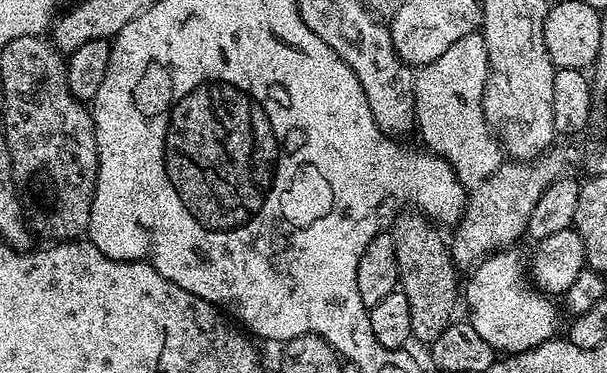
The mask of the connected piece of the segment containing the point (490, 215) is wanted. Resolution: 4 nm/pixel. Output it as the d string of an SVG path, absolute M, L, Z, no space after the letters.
M554 145L539 155L538 158L529 160L507 160L501 162L500 168L490 178L473 188L465 198L464 211L455 224L456 231L454 239L450 241L453 262L457 268L475 268L476 262L482 260L493 250L496 252L511 248L508 247L516 242L521 236L524 237L528 229L529 219L532 211L541 197L541 193L553 183L553 181L563 178L569 169L576 153L570 147L559 147Z

